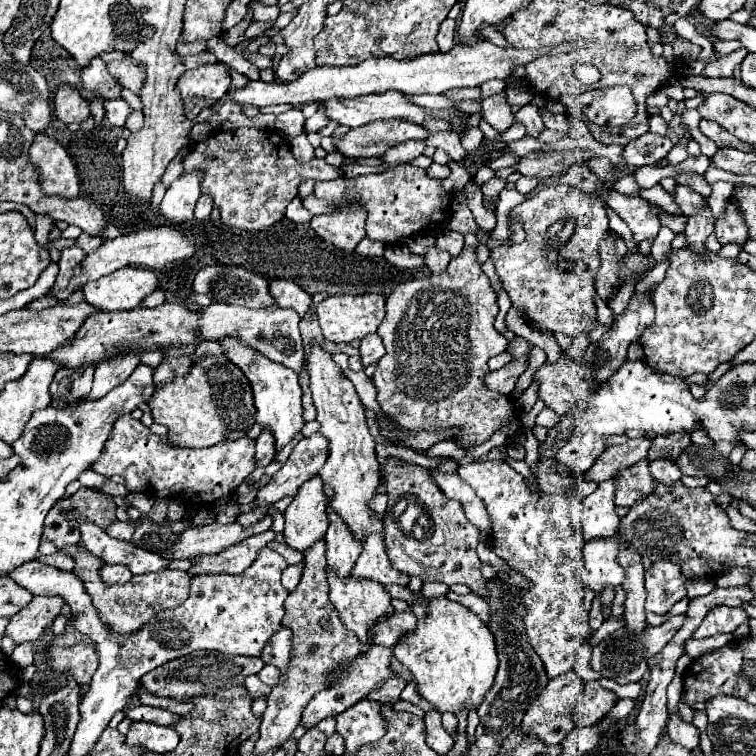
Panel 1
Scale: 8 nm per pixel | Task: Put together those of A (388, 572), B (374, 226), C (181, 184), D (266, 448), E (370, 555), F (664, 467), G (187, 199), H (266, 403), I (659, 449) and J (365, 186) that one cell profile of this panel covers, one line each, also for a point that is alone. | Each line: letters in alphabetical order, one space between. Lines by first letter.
A E
B J
C G
D
F
H
I

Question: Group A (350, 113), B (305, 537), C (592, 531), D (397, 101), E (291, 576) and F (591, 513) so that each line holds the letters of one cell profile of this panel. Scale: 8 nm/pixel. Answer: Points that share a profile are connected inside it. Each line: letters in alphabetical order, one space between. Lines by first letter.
A D
B
C F
E

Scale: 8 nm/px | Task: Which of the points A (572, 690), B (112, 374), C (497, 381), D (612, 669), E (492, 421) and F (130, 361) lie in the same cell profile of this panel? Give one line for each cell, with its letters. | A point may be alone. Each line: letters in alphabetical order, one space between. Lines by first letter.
A
B F
C
D
E

